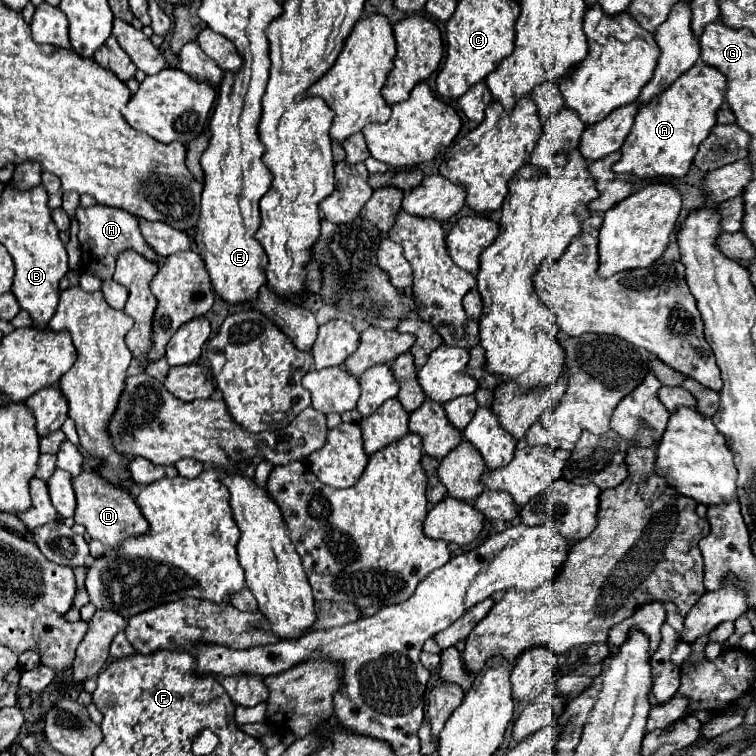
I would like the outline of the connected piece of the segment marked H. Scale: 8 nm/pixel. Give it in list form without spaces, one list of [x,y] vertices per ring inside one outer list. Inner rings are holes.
[[[95,204],[91,208],[83,208],[77,206],[75,212],[77,220],[79,220],[79,244],[81,244],[81,258],[83,258],[83,268],[93,272],[95,276],[99,276],[101,280],[109,280],[113,278],[115,272],[115,260],[117,254],[133,248],[139,254],[143,254],[145,258],[157,262],[157,254],[147,246],[147,242],[141,236],[139,230],[139,220],[135,216],[131,216],[129,212],[123,212],[119,208],[111,208],[111,206],[101,206]]]

